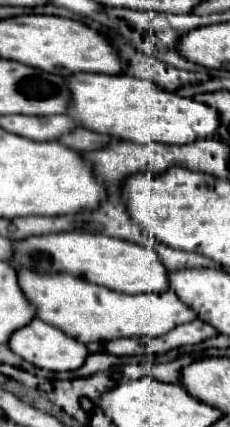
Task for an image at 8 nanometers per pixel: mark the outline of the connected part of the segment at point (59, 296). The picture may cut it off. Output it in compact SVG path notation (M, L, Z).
M32 270L18 272L18 284L26 300L34 306L36 318L60 328L80 342L108 342L128 336L162 336L178 324L192 322L196 314L172 292L160 294L120 294L104 286L90 284L84 278L68 274L38 274Z

